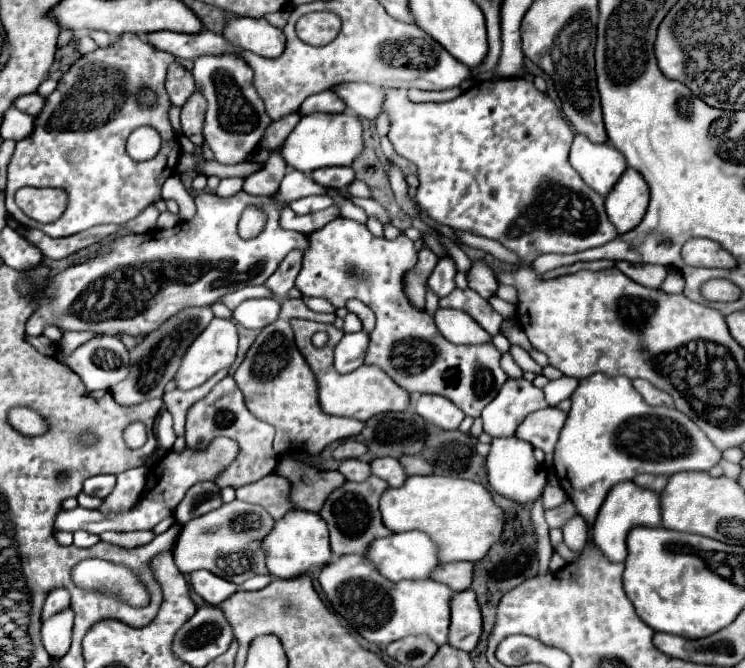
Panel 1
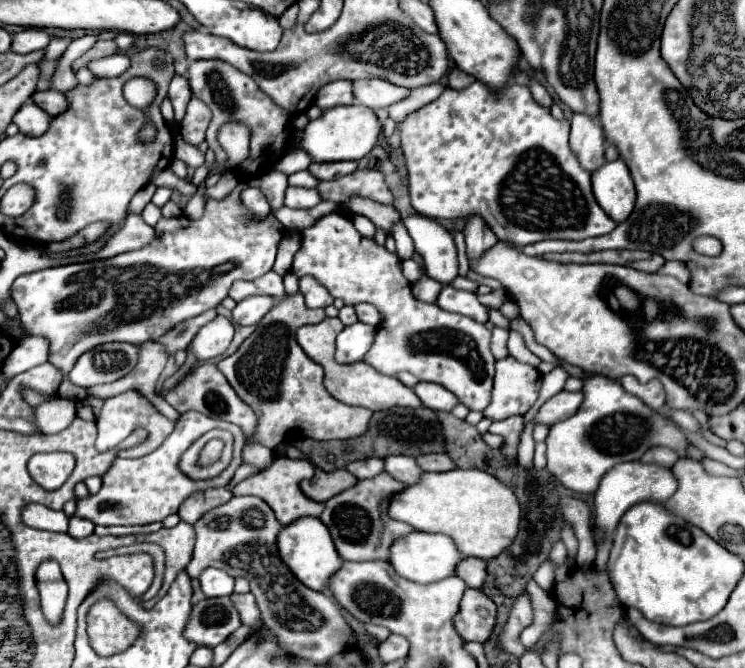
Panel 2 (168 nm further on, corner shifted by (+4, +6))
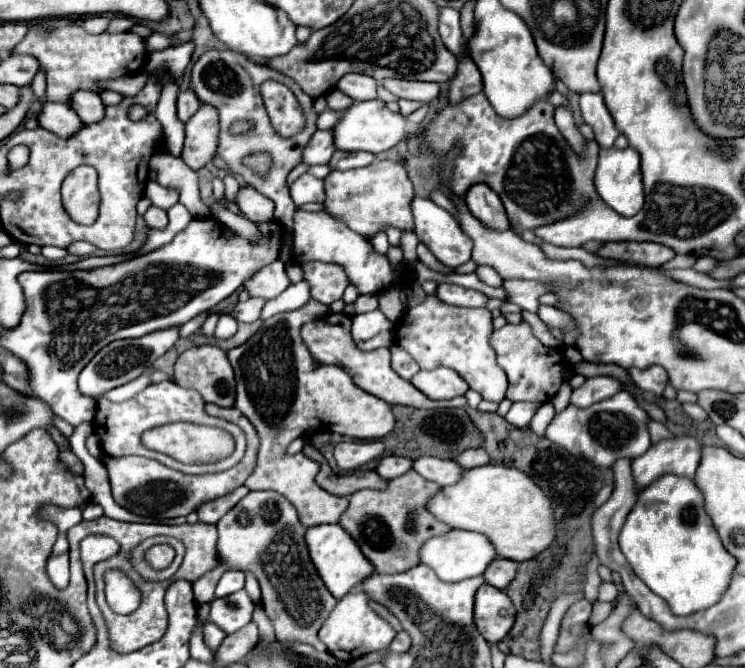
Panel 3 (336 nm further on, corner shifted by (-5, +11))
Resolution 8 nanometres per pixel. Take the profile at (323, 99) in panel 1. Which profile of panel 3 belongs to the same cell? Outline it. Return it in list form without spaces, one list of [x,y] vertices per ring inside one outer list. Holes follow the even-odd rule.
[[[348,73],[346,77],[342,77],[336,85],[342,93],[350,95],[354,101],[368,101],[368,99],[376,99],[376,79],[372,79],[370,75],[364,73]]]

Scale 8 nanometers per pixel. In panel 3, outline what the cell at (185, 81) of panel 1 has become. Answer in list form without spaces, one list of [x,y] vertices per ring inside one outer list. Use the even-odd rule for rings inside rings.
[[[188,89],[188,91],[184,91],[184,93],[178,95],[178,119],[182,123],[186,123],[198,111],[198,107],[200,107],[200,101],[194,95],[192,89]]]

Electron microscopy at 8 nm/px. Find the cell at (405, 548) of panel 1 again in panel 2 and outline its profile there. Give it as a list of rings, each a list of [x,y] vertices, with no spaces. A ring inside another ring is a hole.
[[[413,532],[413,534],[405,534],[405,536],[397,538],[397,542],[393,542],[389,562],[401,578],[421,582],[421,584],[429,584],[429,582],[437,582],[437,580],[443,580],[447,576],[453,576],[455,566],[463,558],[465,556],[455,548],[455,544],[449,536],[429,534],[429,532]]]

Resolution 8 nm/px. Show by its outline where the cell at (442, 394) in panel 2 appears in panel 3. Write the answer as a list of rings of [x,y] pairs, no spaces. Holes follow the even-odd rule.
[[[438,367],[432,371],[418,371],[410,383],[426,393],[430,399],[452,399],[468,391],[466,381],[448,367]]]

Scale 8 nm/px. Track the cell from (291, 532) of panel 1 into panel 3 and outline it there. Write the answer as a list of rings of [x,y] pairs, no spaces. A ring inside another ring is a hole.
[[[316,525],[310,527],[306,533],[306,543],[308,543],[308,551],[310,557],[324,581],[324,585],[328,587],[328,591],[336,597],[342,599],[350,589],[354,589],[356,585],[360,585],[364,581],[364,577],[370,577],[370,573],[374,573],[374,565],[364,557],[364,553],[358,549],[358,543],[340,527],[340,525]]]

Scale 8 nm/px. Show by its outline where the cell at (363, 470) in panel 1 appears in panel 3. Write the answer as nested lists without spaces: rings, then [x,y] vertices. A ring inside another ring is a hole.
[[[390,455],[390,457],[382,457],[382,461],[376,467],[376,473],[390,481],[394,477],[400,477],[402,473],[408,473],[412,469],[412,459],[408,457],[398,457],[398,455]]]

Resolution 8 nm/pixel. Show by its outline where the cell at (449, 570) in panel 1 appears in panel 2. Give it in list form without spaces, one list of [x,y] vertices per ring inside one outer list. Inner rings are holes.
[[[465,558],[457,566],[457,576],[469,586],[469,588],[481,588],[485,580],[485,560],[481,558]]]

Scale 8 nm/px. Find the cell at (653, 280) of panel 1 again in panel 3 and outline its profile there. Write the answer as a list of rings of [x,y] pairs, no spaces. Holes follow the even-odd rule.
[[[606,243],[600,251],[600,257],[606,259],[616,259],[624,263],[634,263],[634,265],[644,265],[644,267],[660,267],[666,261],[670,261],[676,253],[666,247],[666,245],[654,245],[654,243]]]

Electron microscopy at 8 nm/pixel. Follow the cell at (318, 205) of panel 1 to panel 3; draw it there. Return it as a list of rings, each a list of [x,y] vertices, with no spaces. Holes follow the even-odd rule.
[[[304,173],[292,183],[290,195],[298,207],[304,203],[322,203],[324,201],[324,181],[316,179],[310,173]]]

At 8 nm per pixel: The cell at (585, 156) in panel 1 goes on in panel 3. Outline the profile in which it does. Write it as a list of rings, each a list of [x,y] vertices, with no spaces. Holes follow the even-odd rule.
[[[582,93],[580,95],[580,109],[584,121],[594,129],[596,141],[602,147],[612,147],[616,137],[620,135],[610,111],[604,105],[602,93]]]

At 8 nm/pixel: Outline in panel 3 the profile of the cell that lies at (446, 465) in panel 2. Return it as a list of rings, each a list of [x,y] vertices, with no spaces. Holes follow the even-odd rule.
[[[468,449],[464,453],[460,453],[456,457],[456,461],[466,467],[466,469],[472,469],[472,467],[482,467],[482,465],[488,465],[490,463],[490,455],[484,451],[484,449]]]

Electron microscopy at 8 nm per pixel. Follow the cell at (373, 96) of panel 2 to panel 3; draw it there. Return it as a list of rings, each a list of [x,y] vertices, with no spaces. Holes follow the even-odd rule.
[[[384,79],[382,85],[392,91],[400,99],[412,99],[420,103],[430,103],[438,97],[438,83],[422,83],[422,81],[404,81],[404,79]]]

